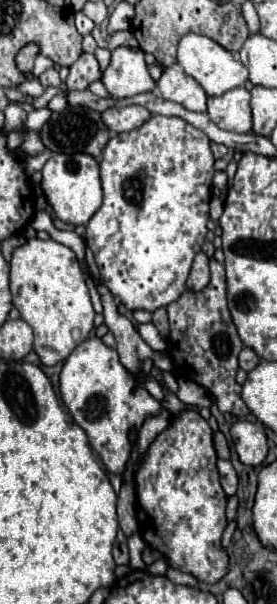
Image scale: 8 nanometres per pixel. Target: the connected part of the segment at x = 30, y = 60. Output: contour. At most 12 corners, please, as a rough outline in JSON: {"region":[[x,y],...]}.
{"region":[[36,42],[26,44],[16,54],[20,72],[30,72],[40,54]]}

